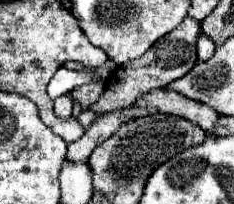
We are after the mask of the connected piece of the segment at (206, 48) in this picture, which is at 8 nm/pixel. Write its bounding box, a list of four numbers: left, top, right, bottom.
[198,35,214,61]

